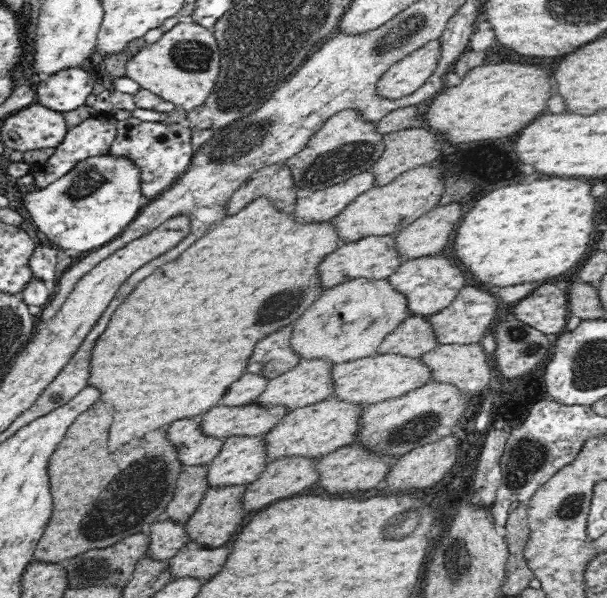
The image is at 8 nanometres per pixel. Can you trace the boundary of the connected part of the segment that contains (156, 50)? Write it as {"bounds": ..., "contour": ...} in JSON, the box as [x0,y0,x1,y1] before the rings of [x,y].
{"bounds":[127,21,221,114],"contour":[[[188,21],[178,23],[171,31],[161,37],[159,43],[146,45],[135,55],[127,67],[127,77],[139,83],[142,89],[152,91],[161,99],[174,103],[177,107],[183,108],[188,114],[197,107],[202,107],[205,100],[211,95],[216,86],[221,71],[221,48],[217,43],[214,30],[199,27]]]}

